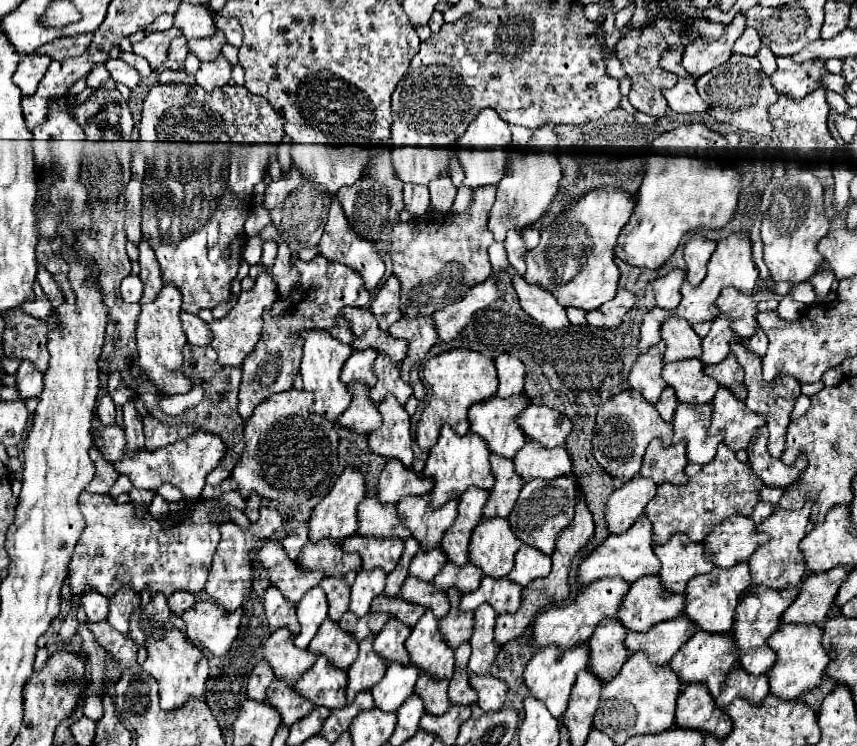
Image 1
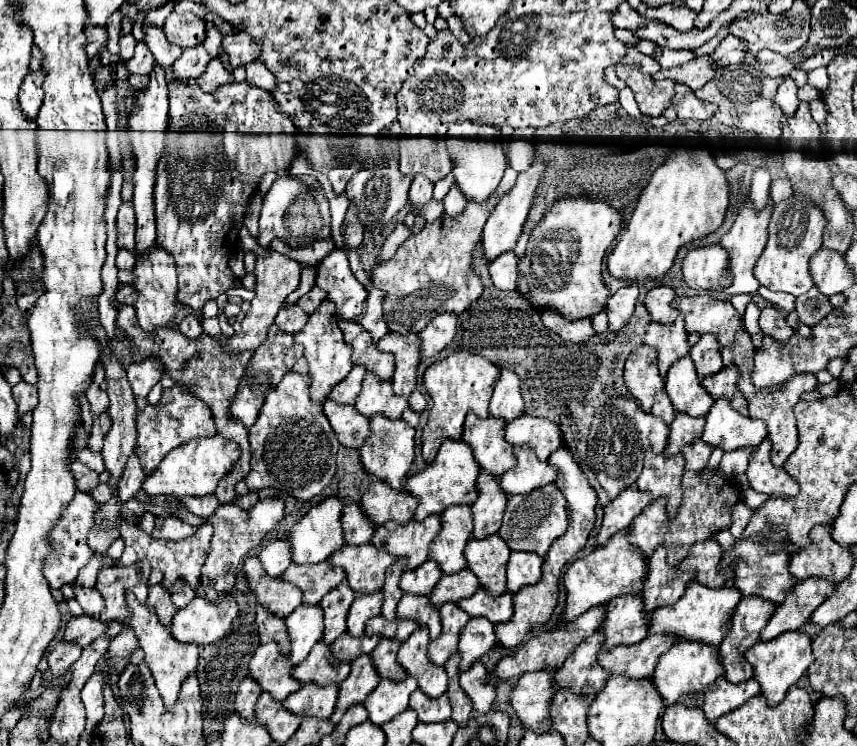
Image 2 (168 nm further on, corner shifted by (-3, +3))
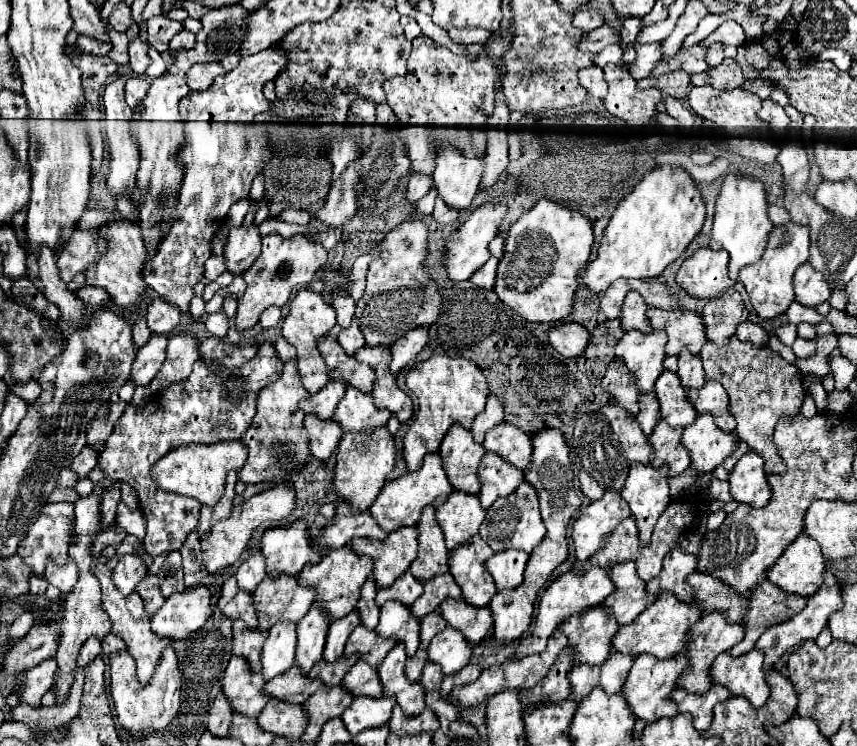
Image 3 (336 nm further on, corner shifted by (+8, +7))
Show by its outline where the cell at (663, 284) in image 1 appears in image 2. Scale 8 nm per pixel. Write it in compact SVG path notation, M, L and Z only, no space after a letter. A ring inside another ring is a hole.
M654 287L646 293L644 297L644 307L648 309L652 321L656 323L674 323L674 319L680 315L670 301L674 299L674 289L672 287Z

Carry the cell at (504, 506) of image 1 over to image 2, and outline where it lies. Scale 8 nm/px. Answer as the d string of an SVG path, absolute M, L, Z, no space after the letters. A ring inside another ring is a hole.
M480 471L476 479L476 491L478 491L478 499L472 505L472 519L474 519L472 537L486 539L498 533L508 497L500 491L498 479L488 479L484 471Z

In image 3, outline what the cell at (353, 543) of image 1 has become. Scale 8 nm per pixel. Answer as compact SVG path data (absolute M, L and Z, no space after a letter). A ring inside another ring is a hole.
M341 547L337 551L329 551L329 555L323 555L319 563L313 565L309 563L309 567L303 567L297 579L301 585L313 585L317 589L315 605L323 607L329 613L329 619L339 619L355 609L357 599L361 595L361 587L371 575L371 571L373 571L373 563L369 563L369 559L361 559L361 555L353 555L351 547Z

